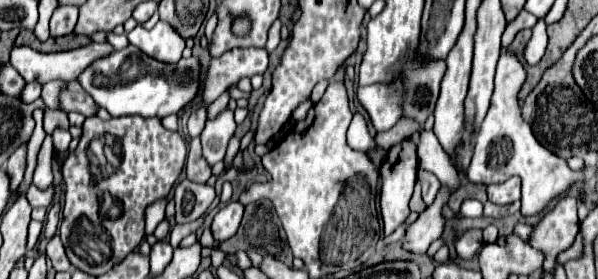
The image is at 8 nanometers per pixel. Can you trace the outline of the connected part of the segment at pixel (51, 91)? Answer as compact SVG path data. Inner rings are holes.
M50 81L50 83L42 85L42 95L40 95L40 99L44 101L44 105L46 105L48 109L62 109L62 107L60 107L60 93L64 91L66 85L68 85L68 83L62 83L62 81Z

